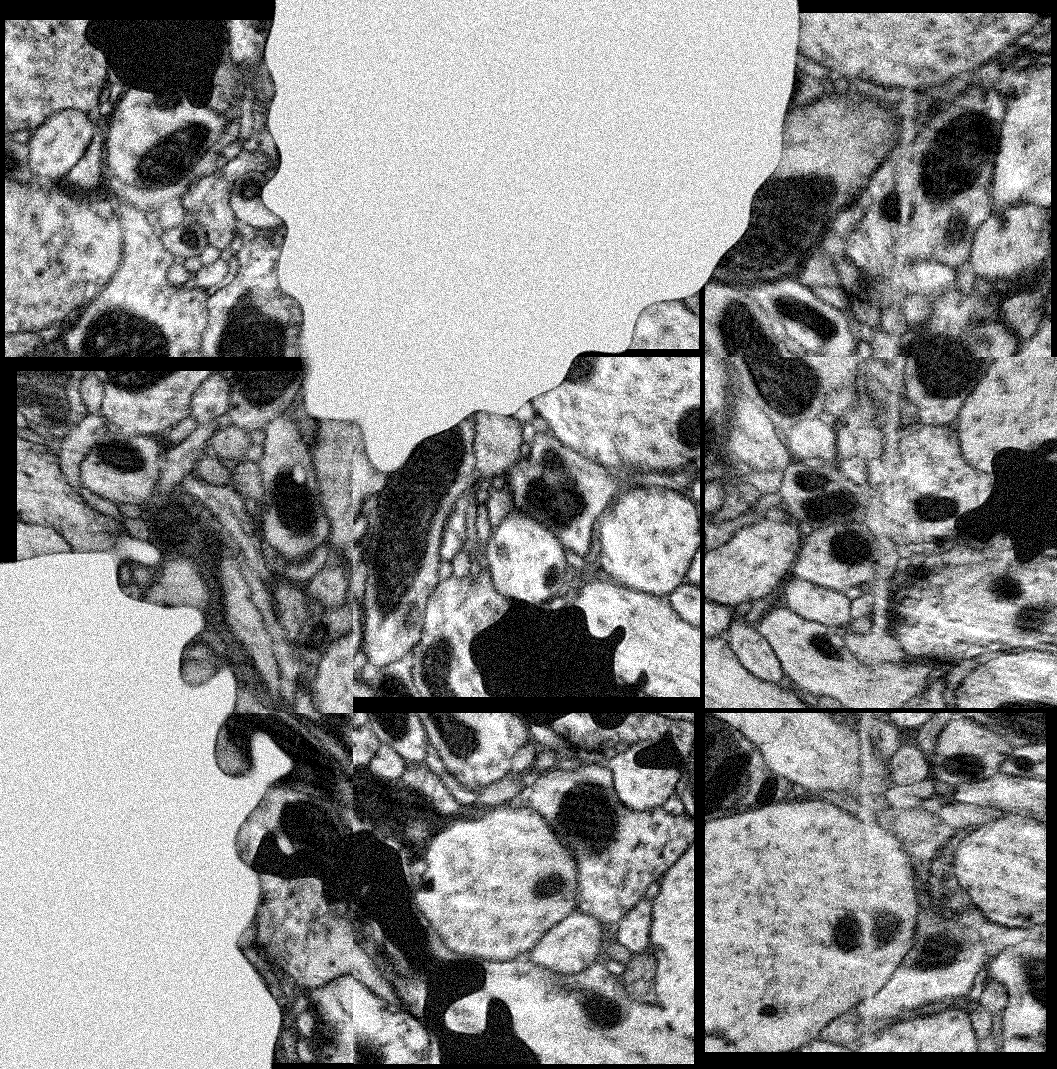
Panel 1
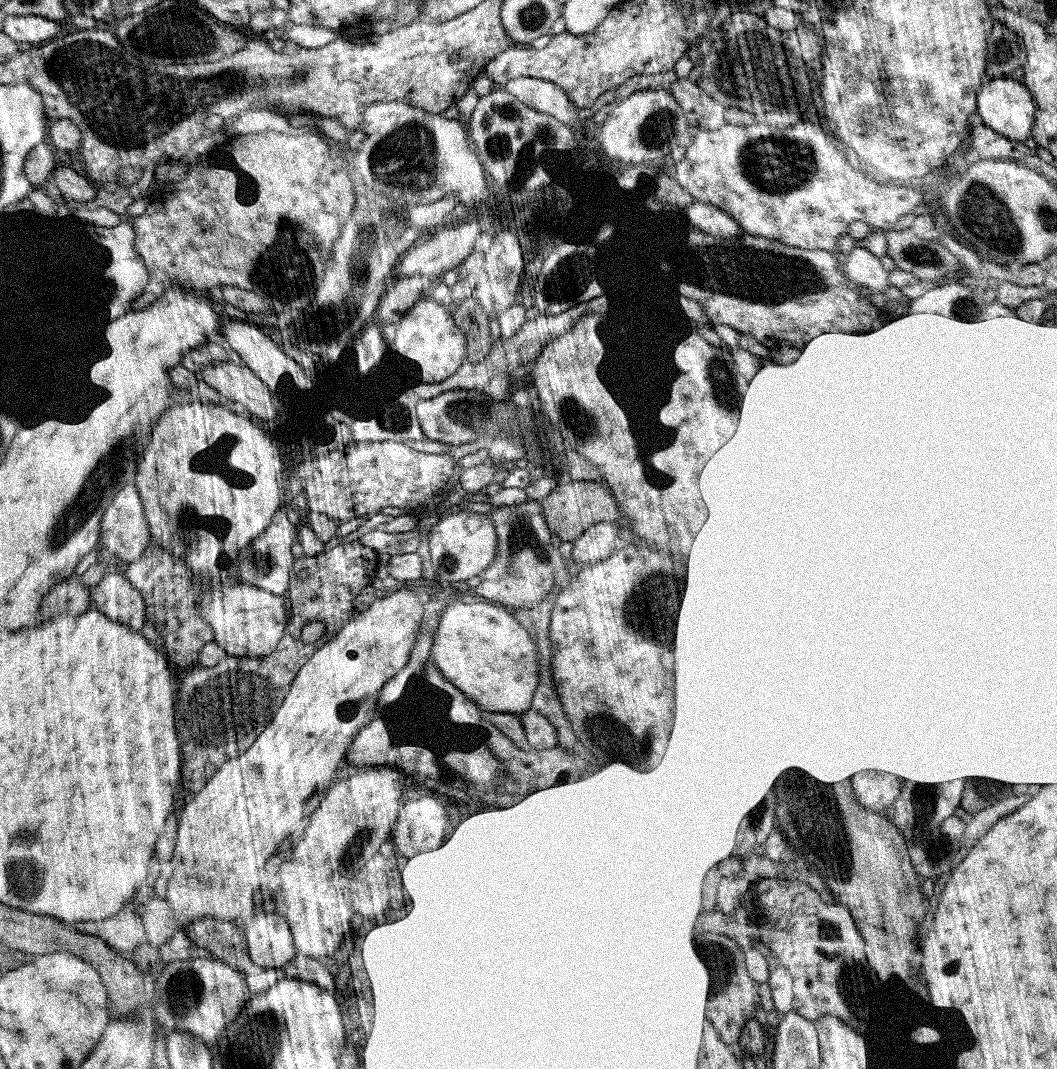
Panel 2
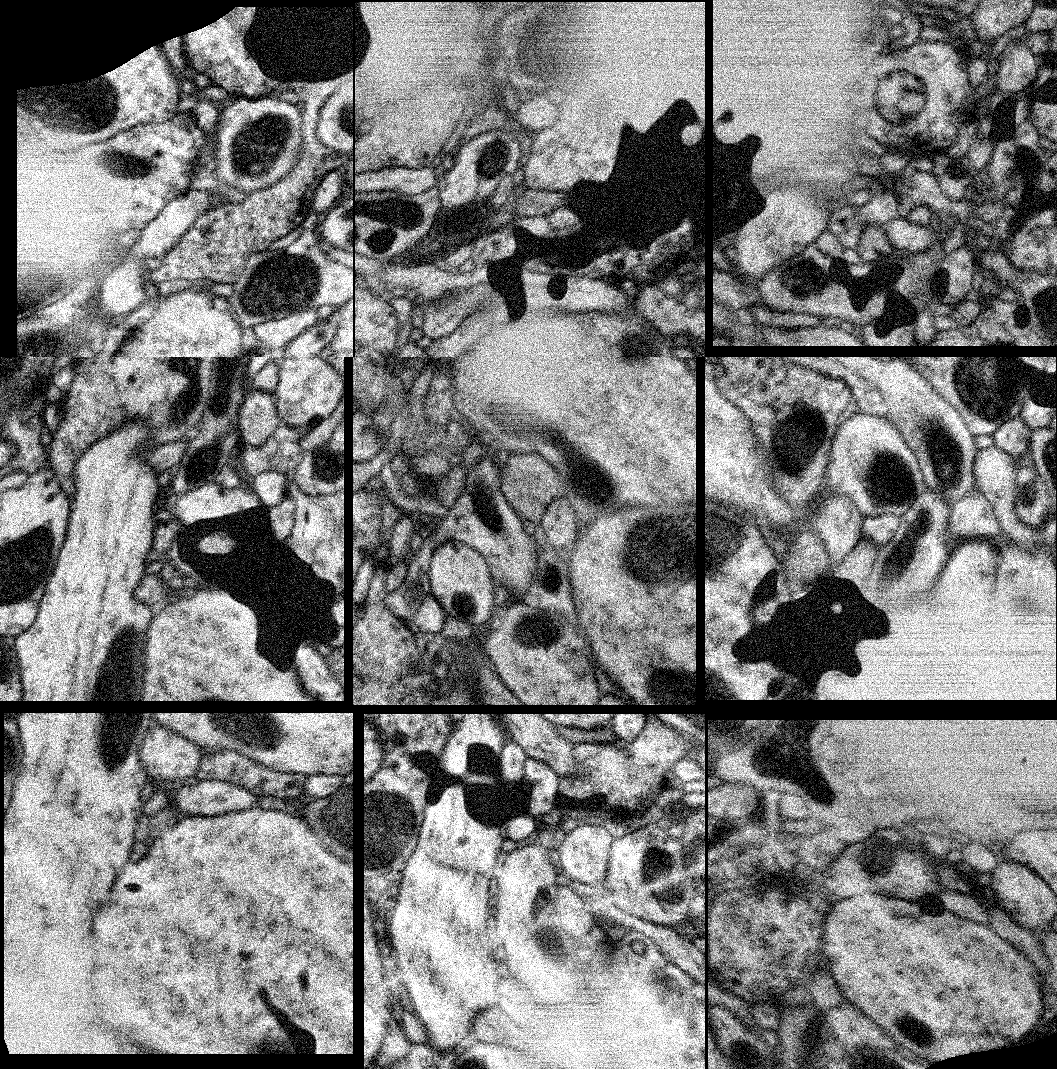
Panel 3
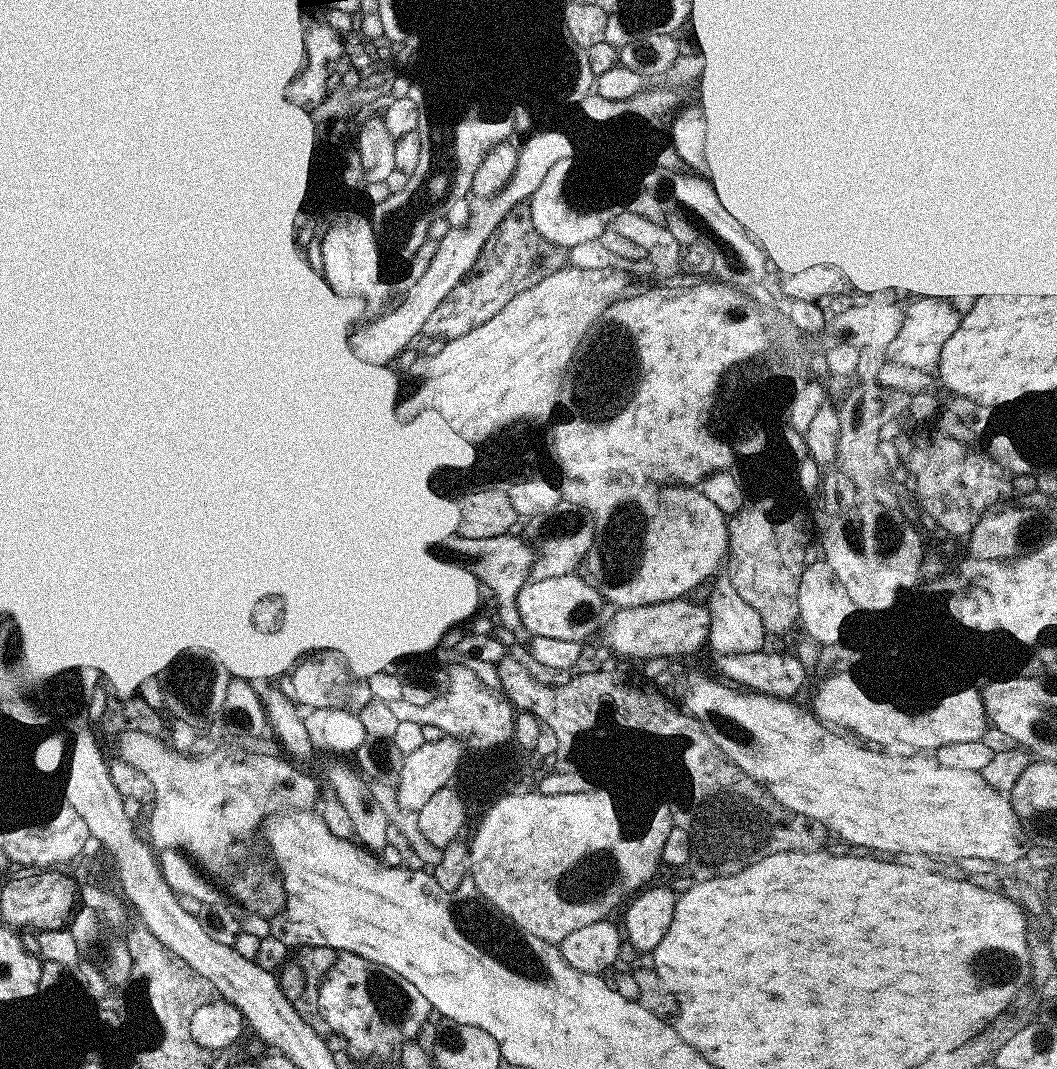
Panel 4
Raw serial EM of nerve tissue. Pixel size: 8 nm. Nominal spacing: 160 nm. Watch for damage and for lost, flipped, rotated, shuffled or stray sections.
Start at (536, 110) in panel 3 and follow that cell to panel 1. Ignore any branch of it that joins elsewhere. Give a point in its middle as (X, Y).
(82, 439)

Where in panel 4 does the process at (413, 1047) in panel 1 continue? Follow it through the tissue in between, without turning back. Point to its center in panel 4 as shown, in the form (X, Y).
(375, 1008)

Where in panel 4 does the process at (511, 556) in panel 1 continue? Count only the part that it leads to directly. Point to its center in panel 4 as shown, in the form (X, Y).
(559, 607)

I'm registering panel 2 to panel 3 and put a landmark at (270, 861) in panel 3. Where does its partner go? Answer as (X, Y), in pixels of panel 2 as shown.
(123, 712)

